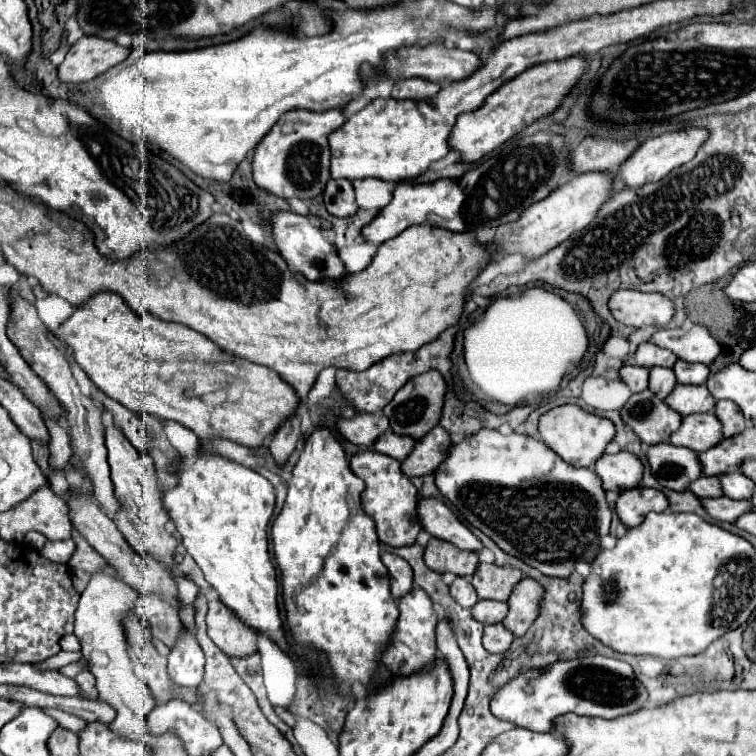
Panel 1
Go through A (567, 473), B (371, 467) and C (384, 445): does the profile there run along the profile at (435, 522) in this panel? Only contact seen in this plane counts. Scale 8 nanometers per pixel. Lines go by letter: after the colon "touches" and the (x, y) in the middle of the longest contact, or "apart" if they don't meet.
A: touches (459, 516)
B: touches (417, 514)
C: apart

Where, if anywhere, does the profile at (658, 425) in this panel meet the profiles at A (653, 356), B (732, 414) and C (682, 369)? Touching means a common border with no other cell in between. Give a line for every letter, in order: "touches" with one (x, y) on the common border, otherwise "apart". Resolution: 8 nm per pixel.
A: apart
B: apart
C: apart

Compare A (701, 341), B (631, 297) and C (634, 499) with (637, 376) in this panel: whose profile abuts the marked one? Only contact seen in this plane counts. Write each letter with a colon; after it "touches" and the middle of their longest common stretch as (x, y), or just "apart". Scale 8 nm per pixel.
A: apart
B: apart
C: apart

